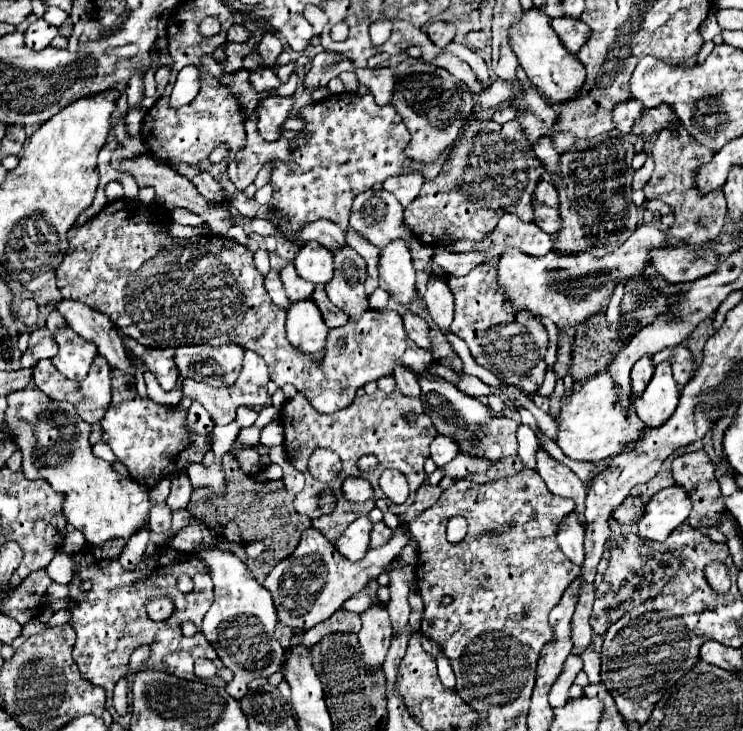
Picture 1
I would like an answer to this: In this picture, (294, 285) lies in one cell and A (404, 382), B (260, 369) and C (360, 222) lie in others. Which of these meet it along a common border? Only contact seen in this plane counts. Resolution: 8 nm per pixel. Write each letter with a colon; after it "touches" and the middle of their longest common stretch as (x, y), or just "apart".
A: apart
B: apart
C: apart

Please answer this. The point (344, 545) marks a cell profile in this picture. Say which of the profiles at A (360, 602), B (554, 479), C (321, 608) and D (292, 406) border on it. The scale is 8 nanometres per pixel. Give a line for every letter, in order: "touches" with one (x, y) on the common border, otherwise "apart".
A: apart
B: apart
C: touches (347, 557)
D: touches (349, 525)

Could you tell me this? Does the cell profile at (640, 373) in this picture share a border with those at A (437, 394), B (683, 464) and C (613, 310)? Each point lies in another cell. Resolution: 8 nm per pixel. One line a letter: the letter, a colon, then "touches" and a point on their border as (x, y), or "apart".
A: apart
B: apart
C: apart

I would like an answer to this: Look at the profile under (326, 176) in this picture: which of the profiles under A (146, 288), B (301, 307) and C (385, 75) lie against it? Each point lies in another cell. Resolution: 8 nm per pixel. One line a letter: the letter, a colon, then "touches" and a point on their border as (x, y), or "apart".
A: apart
B: apart
C: touches (377, 102)

